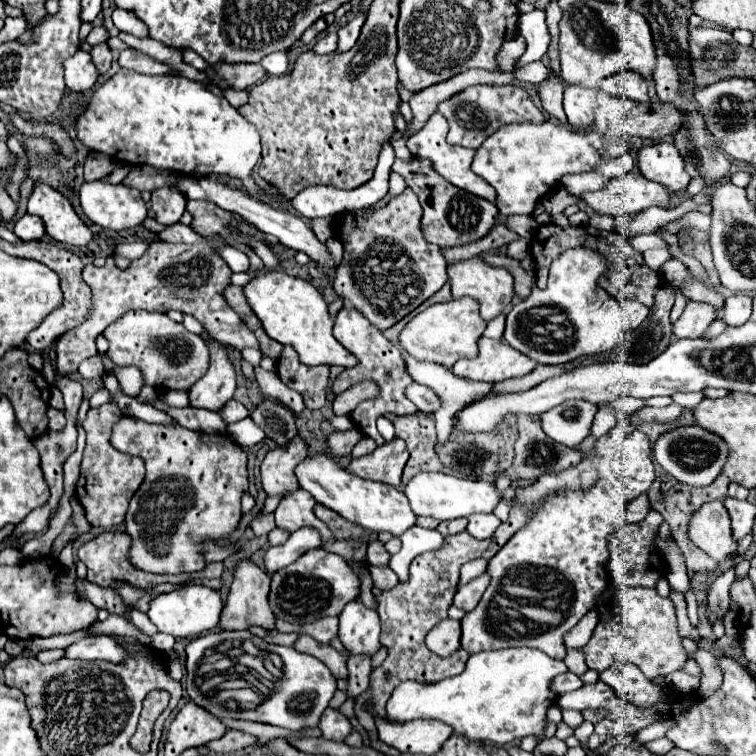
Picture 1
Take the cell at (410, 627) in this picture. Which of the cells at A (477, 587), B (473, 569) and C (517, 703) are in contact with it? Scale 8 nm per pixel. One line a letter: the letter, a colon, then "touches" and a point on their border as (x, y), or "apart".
A: touches (454, 595)
B: touches (467, 562)
C: touches (421, 682)

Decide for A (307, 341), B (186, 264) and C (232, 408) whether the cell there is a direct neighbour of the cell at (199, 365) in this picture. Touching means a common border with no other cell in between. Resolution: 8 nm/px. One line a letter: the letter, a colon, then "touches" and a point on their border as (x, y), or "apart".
A: apart
B: touches (131, 310)
C: apart

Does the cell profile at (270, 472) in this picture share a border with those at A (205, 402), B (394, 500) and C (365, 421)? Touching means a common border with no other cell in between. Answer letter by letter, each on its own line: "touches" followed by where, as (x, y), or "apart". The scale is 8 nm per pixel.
A: apart
B: touches (295, 471)
C: apart

